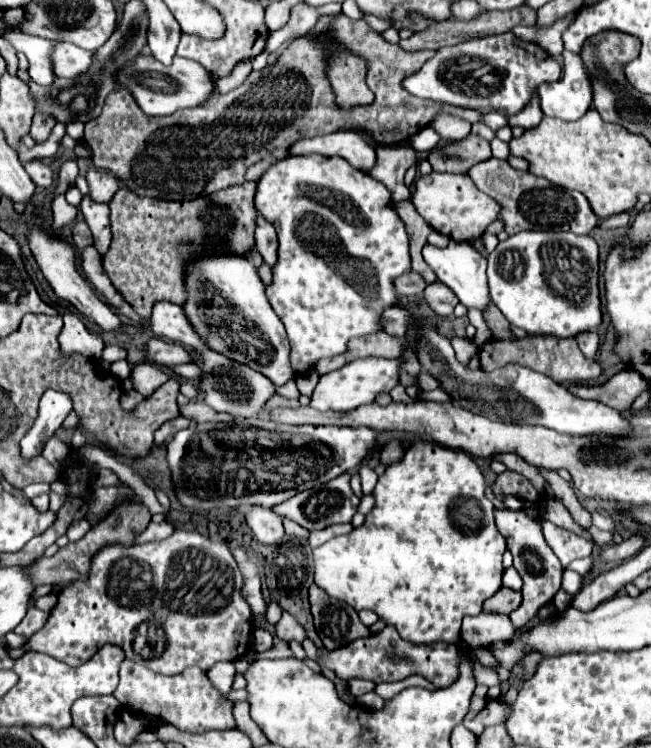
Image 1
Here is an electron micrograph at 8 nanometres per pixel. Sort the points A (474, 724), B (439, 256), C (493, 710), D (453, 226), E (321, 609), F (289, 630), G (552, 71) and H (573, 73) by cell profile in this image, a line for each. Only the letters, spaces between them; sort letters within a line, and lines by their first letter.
A C
B
D
E
F
G
H

